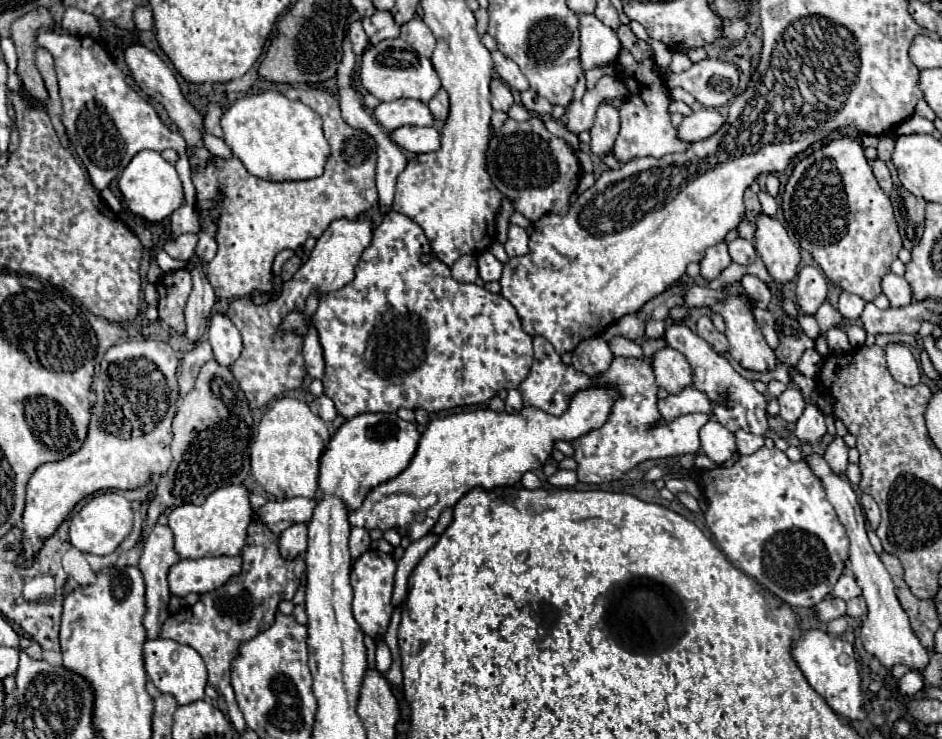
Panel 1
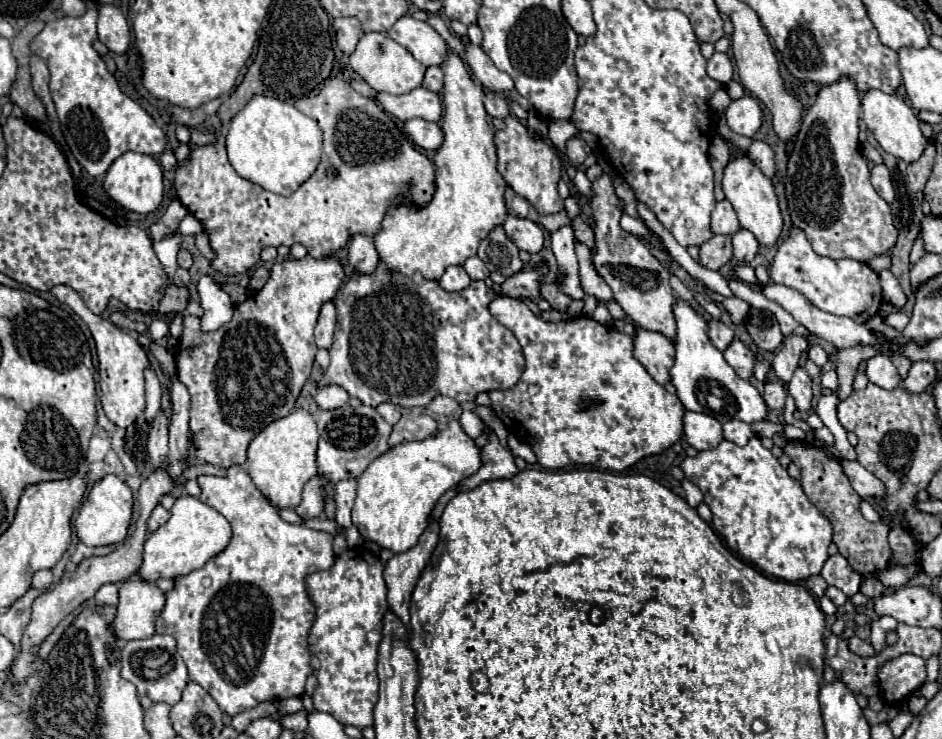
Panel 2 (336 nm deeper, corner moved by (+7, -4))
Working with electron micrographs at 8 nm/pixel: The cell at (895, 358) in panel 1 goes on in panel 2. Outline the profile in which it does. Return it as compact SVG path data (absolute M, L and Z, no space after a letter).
M874 355L866 365L868 379L882 389L896 389L900 385L900 375L886 355Z

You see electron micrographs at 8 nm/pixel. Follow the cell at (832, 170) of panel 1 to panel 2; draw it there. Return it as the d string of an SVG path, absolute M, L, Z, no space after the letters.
M840 79L834 85L822 87L814 105L806 111L798 135L794 137L794 147L788 155L788 173L784 185L792 225L804 231L812 249L818 255L830 259L856 259L868 263L872 257L884 255L894 247L898 231L892 223L890 205L874 191L870 183L868 161L862 157L858 143L858 119L860 97L856 85L850 79Z

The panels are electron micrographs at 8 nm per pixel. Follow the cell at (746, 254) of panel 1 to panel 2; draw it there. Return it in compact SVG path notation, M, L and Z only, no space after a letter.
M740 229L734 237L732 237L732 247L734 247L734 259L736 261L744 261L744 265L752 263L756 253L758 253L758 241L756 237L746 231L746 229Z

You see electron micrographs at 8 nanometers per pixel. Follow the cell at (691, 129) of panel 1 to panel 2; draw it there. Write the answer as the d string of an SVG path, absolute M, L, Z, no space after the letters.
M744 95L738 101L732 101L724 113L726 113L726 123L730 131L744 137L752 137L762 125L762 109L758 101L750 95Z

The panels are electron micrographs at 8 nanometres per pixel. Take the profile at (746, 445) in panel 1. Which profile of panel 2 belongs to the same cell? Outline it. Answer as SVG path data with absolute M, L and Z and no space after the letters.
M728 421L728 423L724 423L724 439L726 441L732 441L736 445L746 445L752 435L754 433L752 433L750 425L744 423L744 421Z

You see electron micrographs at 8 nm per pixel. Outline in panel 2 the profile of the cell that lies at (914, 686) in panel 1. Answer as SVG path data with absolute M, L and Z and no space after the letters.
M900 655L890 659L878 671L882 697L888 703L898 703L912 695L916 687L926 681L926 665L922 657L916 655Z

